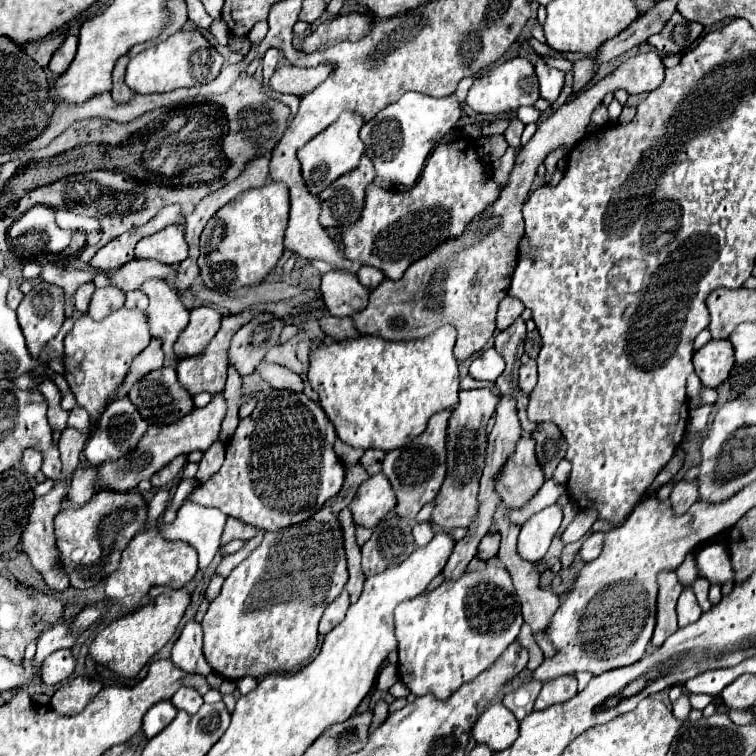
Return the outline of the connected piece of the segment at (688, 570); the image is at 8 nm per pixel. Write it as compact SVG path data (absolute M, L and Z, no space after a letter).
M689 554L687 560L683 560L683 564L681 564L675 572L677 572L679 582L683 582L683 584L691 584L691 582L695 582L695 580L699 578L699 574L695 572L695 556Z

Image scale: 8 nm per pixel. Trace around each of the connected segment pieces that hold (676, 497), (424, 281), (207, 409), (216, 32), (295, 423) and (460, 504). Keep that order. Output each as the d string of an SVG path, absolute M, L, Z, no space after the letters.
M677 482L673 486L673 492L669 496L671 508L675 516L685 514L695 502L697 502L697 492L695 492L695 482Z
M641 52L629 56L617 70L563 104L537 126L535 136L527 142L525 148L519 150L517 164L499 200L481 212L479 218L467 226L467 232L459 236L459 240L443 242L437 250L411 264L401 280L391 282L385 278L379 288L371 290L367 308L351 316L353 326L361 334L379 336L383 340L413 340L431 334L435 328L439 328L439 324L453 324L457 330L455 358L461 362L479 352L495 334L497 304L503 296L507 296L511 272L517 265L517 244L525 232L521 206L531 190L537 168L553 150L561 146L571 150L577 142L583 140L585 128L591 122L595 108L603 104L607 94L615 94L617 90L625 90L627 94L651 92L663 82L663 78L665 66L661 56L657 52Z
M213 394L211 402L207 406L193 408L181 420L177 420L169 426L149 426L149 430L145 432L143 440L137 444L135 452L131 452L131 456L117 460L117 464L103 464L103 468L99 470L101 484L109 490L127 492L127 490L133 490L141 480L151 478L155 472L159 472L163 466L167 466L175 456L189 454L193 450L205 452L219 438L219 430L221 430L223 418L227 414L227 406L229 404L223 394Z
M223 18L213 20L213 24L211 24L209 32L217 38L217 42L219 42L219 44L223 44L223 46L227 44L227 40L229 40L229 28L227 28L227 24L223 22Z
M271 390L267 398L257 402L253 414L239 422L233 438L227 444L227 456L221 470L207 482L199 484L185 500L201 506L215 506L227 516L243 520L255 528L263 528L265 532L299 524L313 516L343 486L345 468L333 452L335 440L335 428L315 400L307 398L303 392Z
M489 388L459 392L459 404L455 406L455 412L449 420L447 478L443 482L443 488L439 490L439 496L435 498L437 506L431 516L431 522L437 522L447 532L453 528L469 526L477 516L477 510L479 510L477 492L479 492L479 480L481 480L481 472L483 472L485 446L487 446L485 426L487 426L487 420L495 412L497 402L499 402L499 396L495 396Z

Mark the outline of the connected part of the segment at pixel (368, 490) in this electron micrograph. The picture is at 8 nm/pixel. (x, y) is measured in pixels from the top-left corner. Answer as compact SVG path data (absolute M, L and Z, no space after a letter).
M375 474L369 480L365 480L357 496L351 502L351 512L355 524L363 524L365 528L373 528L387 512L391 512L397 504L395 492L387 480L385 474Z

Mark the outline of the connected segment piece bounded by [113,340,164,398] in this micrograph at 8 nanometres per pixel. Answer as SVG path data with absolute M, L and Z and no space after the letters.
M151 340L147 348L137 355L131 364L131 372L127 374L127 380L123 382L123 388L113 398L123 398L127 396L127 388L133 380L145 376L147 372L161 370L163 368L164 353L162 351L162 342L160 340Z

